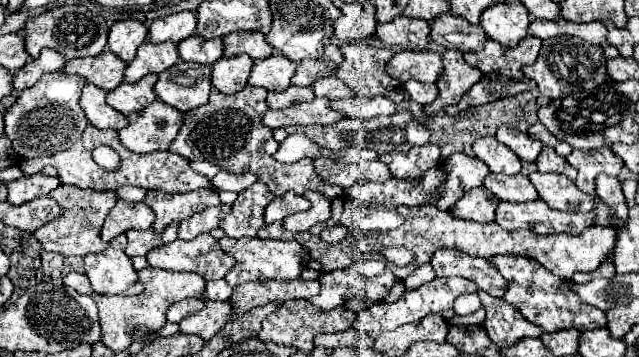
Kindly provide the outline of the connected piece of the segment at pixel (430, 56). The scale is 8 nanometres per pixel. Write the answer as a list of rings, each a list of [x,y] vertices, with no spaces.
[[[403,50],[393,54],[387,62],[387,74],[399,82],[417,80],[417,82],[435,82],[443,70],[443,60],[439,52],[431,50]]]

